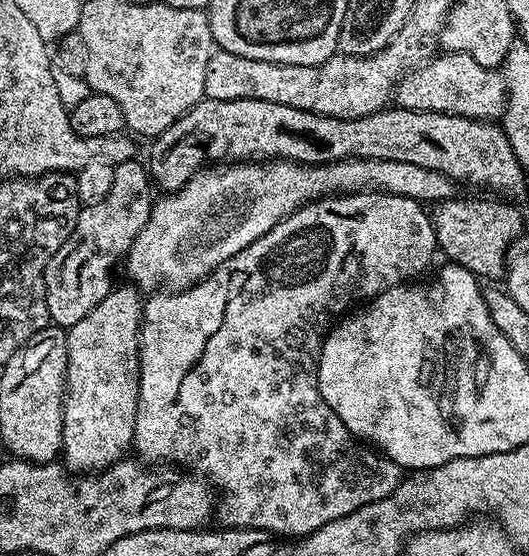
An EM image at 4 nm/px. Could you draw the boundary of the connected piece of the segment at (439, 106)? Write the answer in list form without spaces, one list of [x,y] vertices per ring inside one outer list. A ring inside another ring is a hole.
[[[452,51],[439,54],[421,67],[406,72],[396,88],[396,103],[409,111],[431,111],[498,121],[506,114],[506,82],[501,70],[480,65],[480,61],[468,53]]]

